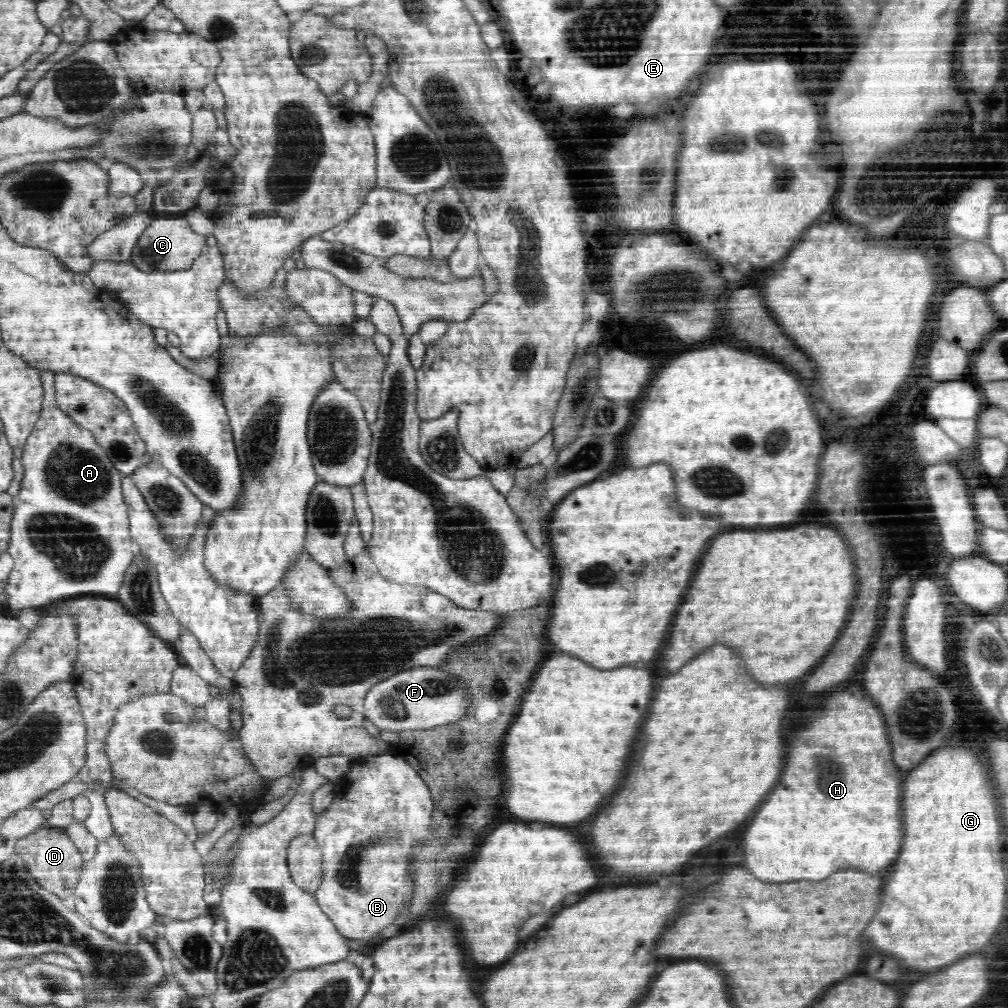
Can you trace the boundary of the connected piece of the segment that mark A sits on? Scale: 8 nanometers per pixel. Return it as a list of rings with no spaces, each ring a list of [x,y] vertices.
[[[38,369],[38,374],[44,390],[42,412],[23,449],[21,462],[25,468],[24,480],[20,494],[15,499],[7,546],[14,559],[14,570],[3,592],[7,602],[6,611],[16,617],[24,610],[55,605],[76,596],[117,599],[128,568],[140,554],[131,535],[129,510],[122,495],[121,482],[126,475],[111,464],[92,433],[80,428],[57,409],[54,373]]]

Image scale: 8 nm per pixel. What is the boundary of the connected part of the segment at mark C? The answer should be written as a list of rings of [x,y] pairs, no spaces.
[[[182,217],[152,218],[143,228],[142,234],[139,234],[129,264],[146,272],[187,270],[206,246],[206,236],[194,232]]]

